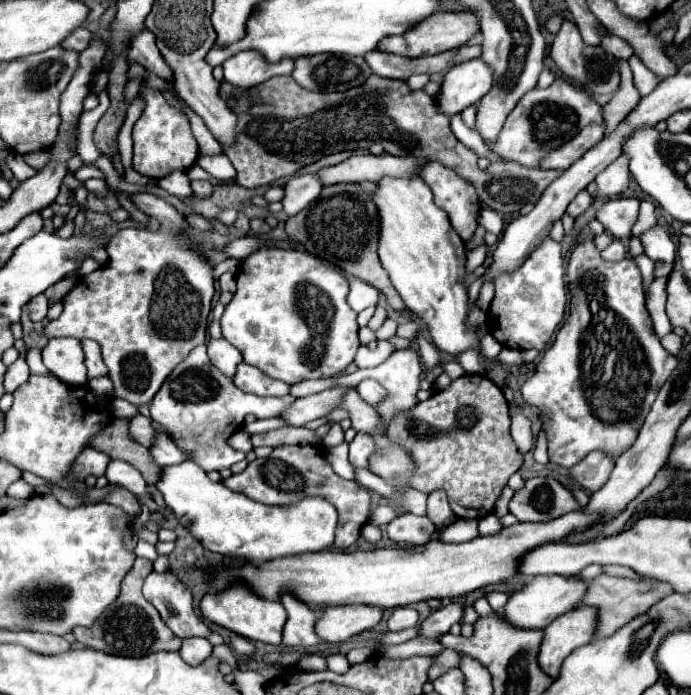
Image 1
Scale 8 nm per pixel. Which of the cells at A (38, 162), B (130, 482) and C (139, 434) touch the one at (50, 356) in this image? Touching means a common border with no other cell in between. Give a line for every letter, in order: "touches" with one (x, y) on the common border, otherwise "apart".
A: apart
B: apart
C: apart

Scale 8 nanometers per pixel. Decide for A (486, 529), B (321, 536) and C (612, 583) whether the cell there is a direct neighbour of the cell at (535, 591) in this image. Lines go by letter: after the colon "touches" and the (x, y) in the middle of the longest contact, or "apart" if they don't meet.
A: apart
B: apart
C: touches (584, 593)

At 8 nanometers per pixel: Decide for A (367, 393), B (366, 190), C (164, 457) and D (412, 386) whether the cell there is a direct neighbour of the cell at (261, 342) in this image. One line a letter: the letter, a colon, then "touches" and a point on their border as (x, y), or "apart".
A: apart
B: touches (326, 261)
C: apart
D: touches (313, 378)

